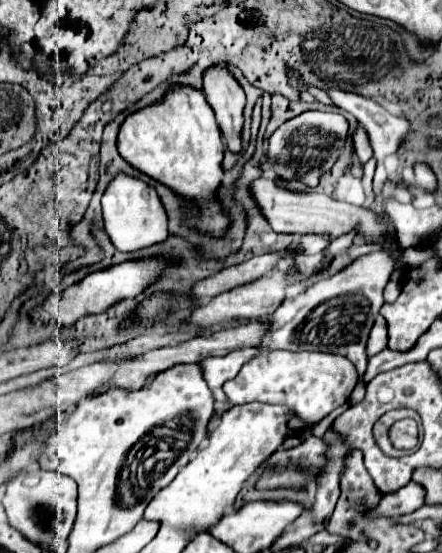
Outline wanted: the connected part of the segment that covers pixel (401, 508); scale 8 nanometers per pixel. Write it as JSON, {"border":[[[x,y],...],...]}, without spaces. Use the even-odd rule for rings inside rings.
{"border":[[[410,482],[406,488],[400,488],[396,494],[382,496],[380,506],[376,510],[372,510],[372,514],[384,514],[384,516],[412,514],[424,506],[424,496],[426,496],[424,486]]]}

